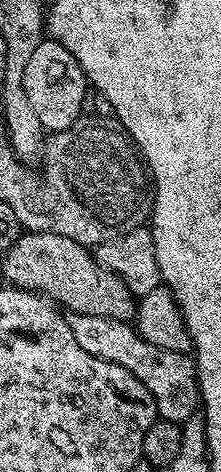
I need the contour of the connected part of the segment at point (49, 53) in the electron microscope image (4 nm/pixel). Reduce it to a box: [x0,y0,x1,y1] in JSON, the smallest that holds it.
[25,38,89,133]

